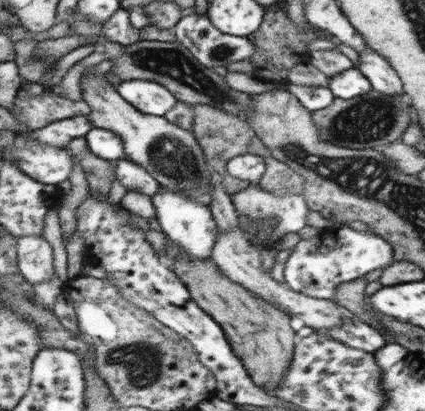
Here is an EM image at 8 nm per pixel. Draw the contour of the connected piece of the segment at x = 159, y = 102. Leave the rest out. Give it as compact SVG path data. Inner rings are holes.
M151 80L116 82L116 90L136 110L154 116L163 117L178 102L170 90Z

